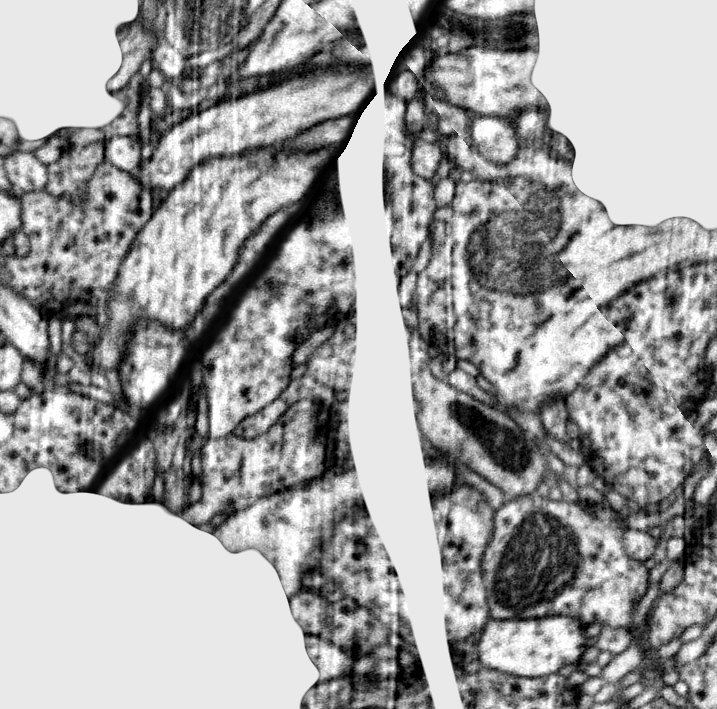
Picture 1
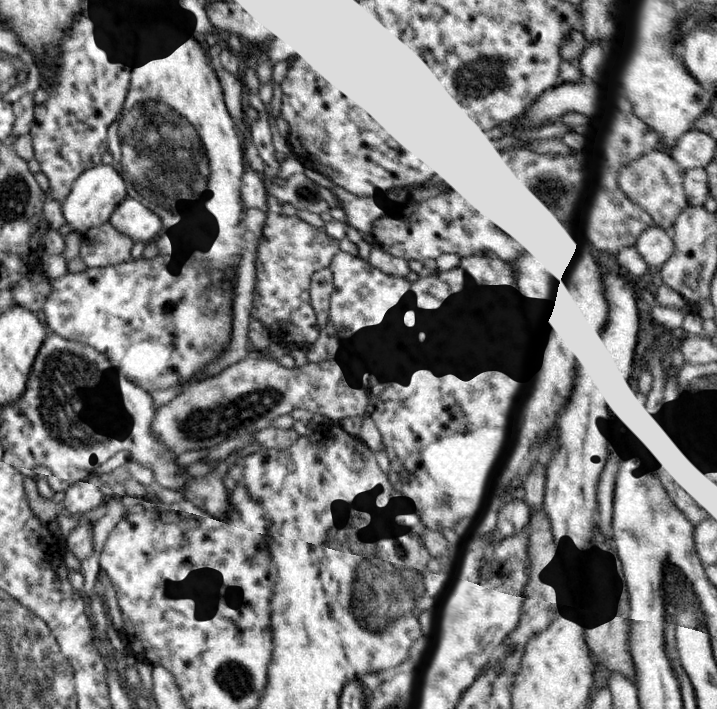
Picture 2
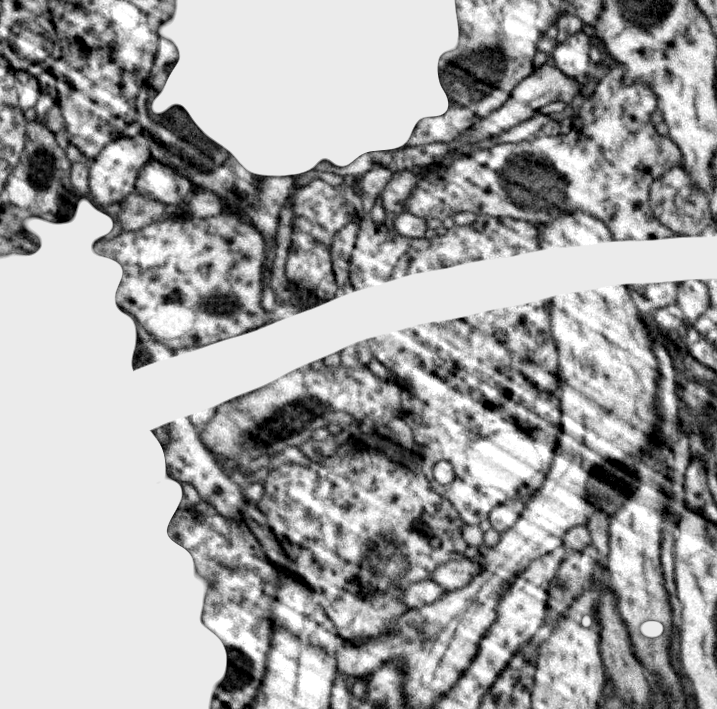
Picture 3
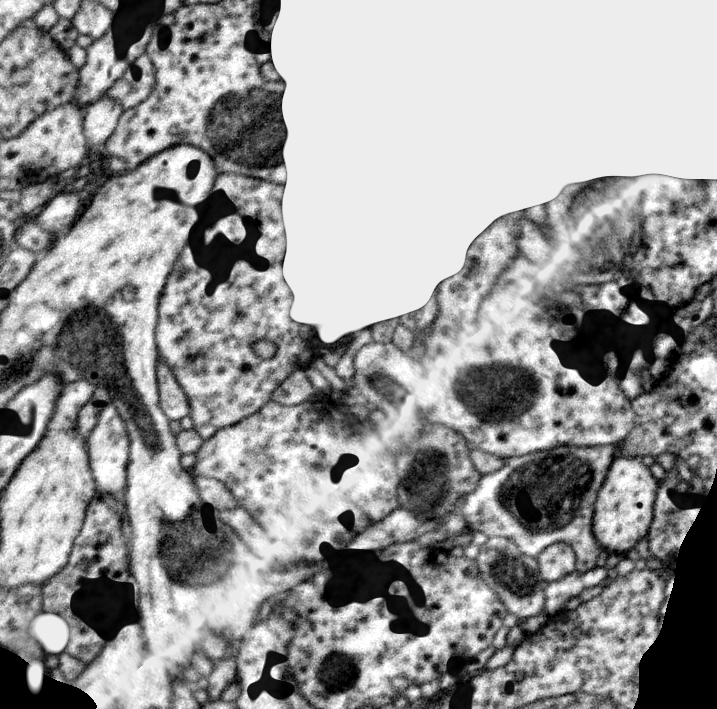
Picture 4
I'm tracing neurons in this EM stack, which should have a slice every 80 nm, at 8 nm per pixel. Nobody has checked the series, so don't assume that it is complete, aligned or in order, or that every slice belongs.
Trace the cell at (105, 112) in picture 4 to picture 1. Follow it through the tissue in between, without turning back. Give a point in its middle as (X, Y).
(123, 151)

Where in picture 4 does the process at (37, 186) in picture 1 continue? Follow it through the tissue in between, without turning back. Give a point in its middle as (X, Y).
(92, 20)

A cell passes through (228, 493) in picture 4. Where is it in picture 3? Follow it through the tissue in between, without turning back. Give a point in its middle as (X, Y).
(452, 575)

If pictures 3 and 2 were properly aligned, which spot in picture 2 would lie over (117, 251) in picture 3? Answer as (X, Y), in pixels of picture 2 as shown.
(89, 286)

